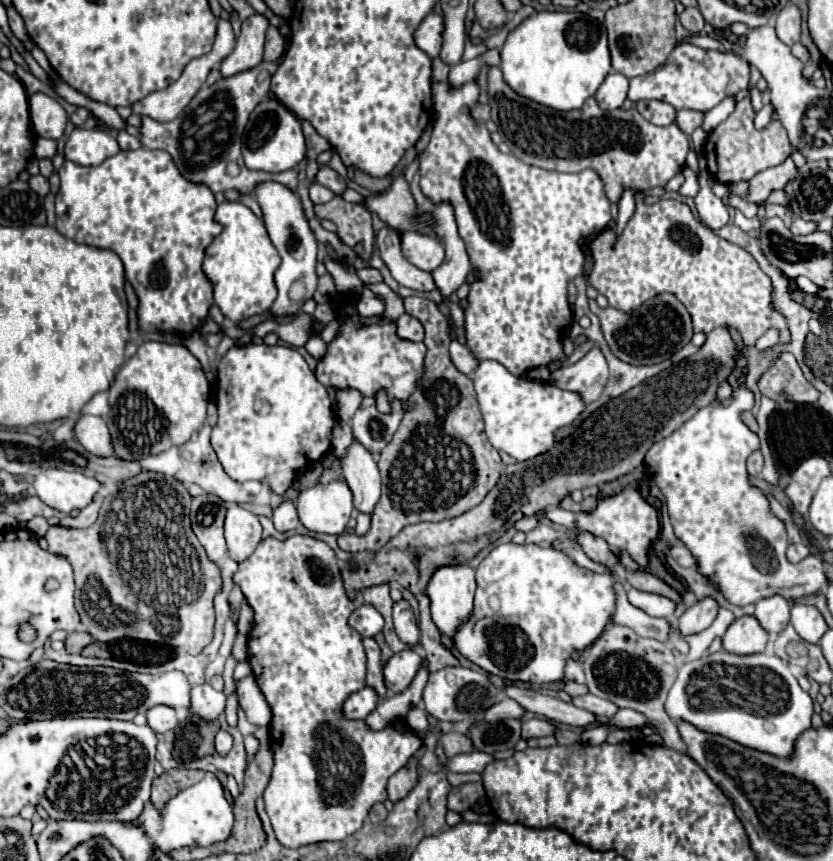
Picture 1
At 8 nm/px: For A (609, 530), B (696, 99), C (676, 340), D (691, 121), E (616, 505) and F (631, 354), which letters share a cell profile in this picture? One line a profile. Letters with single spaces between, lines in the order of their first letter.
A E
B
C F
D

